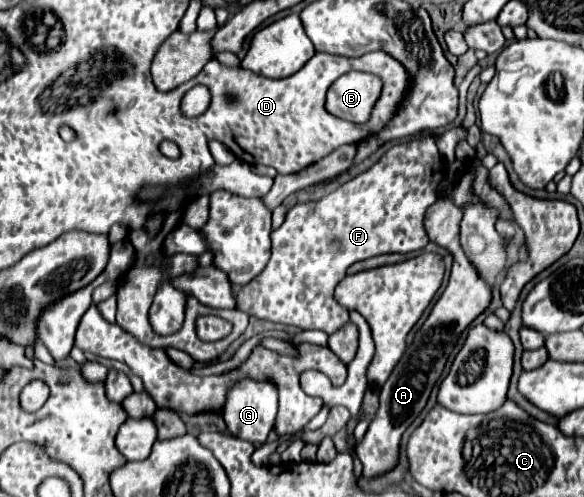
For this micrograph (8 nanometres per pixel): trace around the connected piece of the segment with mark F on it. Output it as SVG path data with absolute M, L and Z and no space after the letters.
M422 137L390 147L368 171L350 179L320 201L292 207L286 213L282 227L272 231L272 257L266 269L236 293L238 309L248 315L256 315L258 319L296 325L304 331L320 329L328 335L338 331L350 319L348 309L334 299L334 287L344 279L346 269L354 261L362 261L380 253L410 253L422 249L428 243L422 219L432 201L436 201L436 187L440 181L442 155L434 137Z

